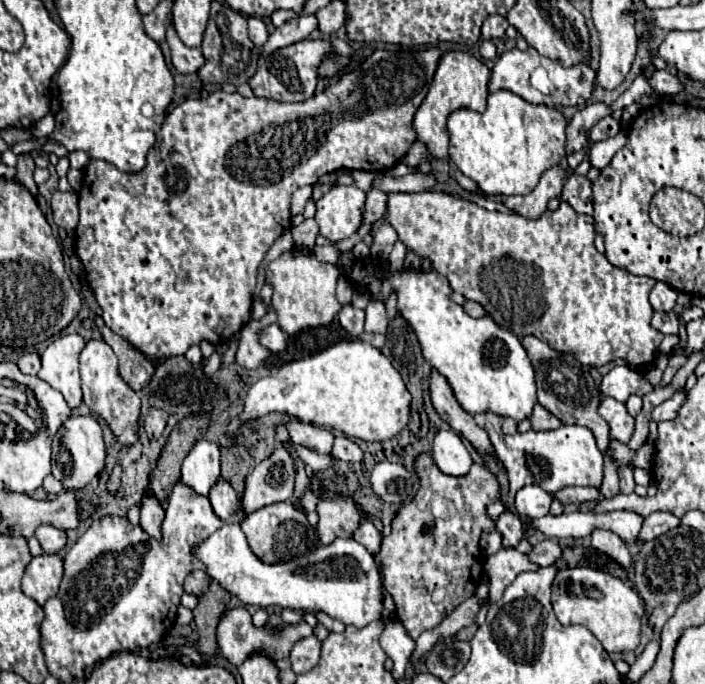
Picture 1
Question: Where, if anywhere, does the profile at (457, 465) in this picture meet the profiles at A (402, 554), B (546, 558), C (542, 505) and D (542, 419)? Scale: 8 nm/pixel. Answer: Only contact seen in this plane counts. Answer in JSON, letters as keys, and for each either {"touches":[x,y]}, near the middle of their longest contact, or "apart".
{"A":{"touches":[449,473]},"B":"apart","C":"apart","D":"apart"}

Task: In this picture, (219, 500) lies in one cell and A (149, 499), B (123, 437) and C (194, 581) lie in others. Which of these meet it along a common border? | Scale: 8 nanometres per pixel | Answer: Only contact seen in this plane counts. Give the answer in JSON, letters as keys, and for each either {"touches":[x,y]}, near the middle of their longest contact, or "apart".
{"A":"apart","B":"apart","C":"apart"}

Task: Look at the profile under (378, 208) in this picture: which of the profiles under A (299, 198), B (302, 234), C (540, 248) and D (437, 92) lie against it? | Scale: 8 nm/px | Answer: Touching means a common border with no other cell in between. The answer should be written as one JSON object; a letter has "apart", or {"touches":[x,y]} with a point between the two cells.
{"A":"apart","B":"apart","C":{"touches":[386,205]},"D":"apart"}

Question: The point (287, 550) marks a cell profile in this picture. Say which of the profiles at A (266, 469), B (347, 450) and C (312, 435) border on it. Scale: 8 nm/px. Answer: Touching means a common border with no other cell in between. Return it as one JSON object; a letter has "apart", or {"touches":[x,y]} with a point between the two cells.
{"A":{"touches":[268,504]},"B":"apart","C":"apart"}

